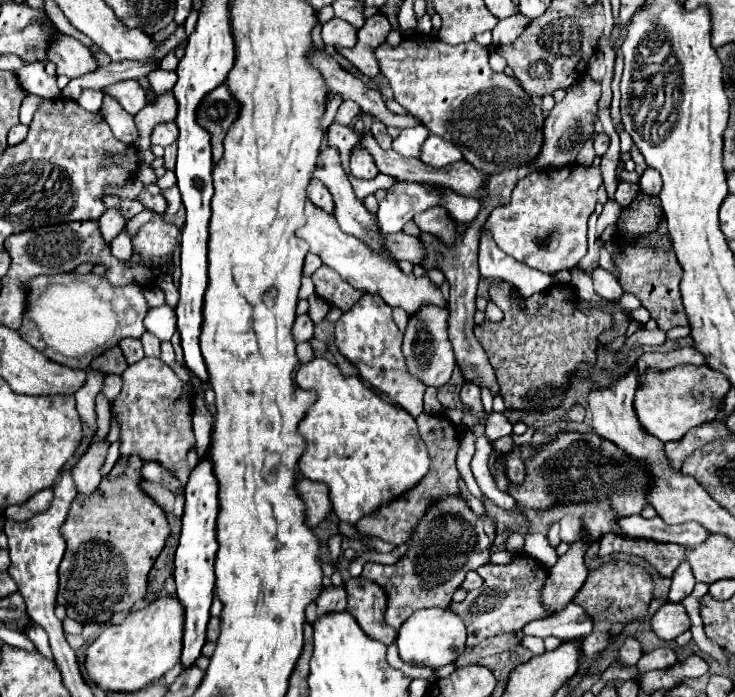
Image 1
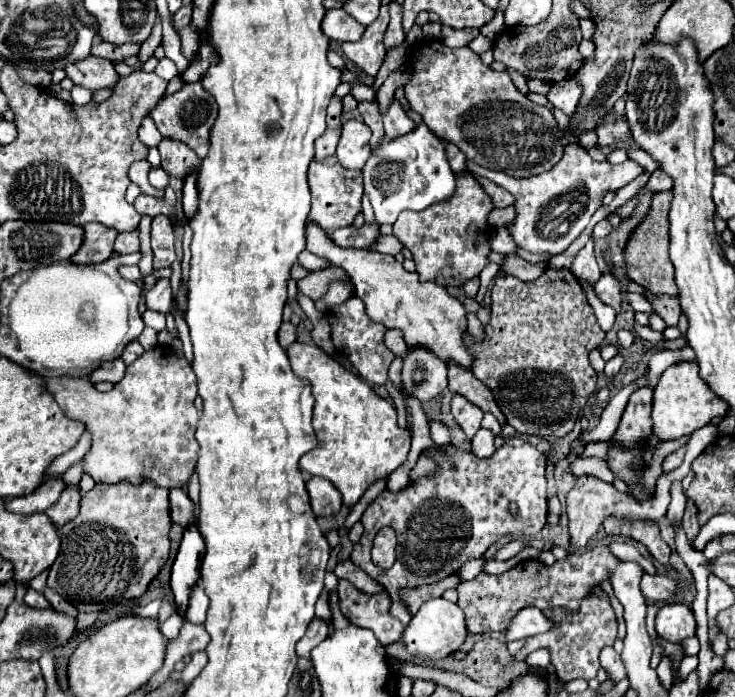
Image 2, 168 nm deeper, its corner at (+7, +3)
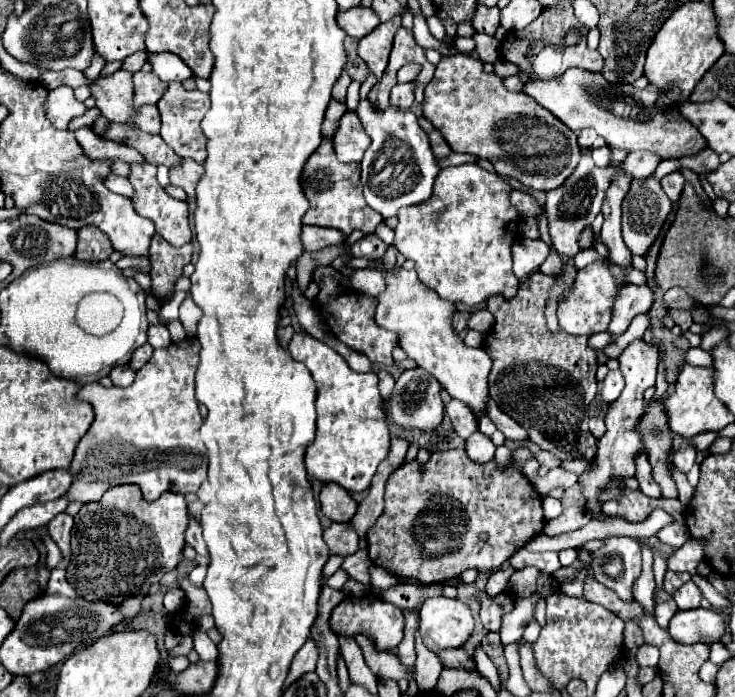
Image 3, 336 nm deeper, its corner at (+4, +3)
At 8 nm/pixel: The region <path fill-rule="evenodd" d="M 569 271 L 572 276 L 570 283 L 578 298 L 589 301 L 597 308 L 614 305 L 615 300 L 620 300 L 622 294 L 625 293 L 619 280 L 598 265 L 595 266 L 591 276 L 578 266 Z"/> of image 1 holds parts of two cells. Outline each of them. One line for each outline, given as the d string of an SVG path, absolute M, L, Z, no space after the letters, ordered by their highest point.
M598 265L595 266L591 278L594 283L593 289L597 295L600 295L603 299L613 301L614 303L615 300L620 300L622 294L625 293L625 291L622 290L619 280L613 277L612 273Z
M578 266L573 267L569 271L572 276L570 283L572 287L574 287L579 299L589 301L589 303L597 308L600 306L614 305L613 301L603 299L603 297L597 295L596 291L593 289L593 279L586 271Z

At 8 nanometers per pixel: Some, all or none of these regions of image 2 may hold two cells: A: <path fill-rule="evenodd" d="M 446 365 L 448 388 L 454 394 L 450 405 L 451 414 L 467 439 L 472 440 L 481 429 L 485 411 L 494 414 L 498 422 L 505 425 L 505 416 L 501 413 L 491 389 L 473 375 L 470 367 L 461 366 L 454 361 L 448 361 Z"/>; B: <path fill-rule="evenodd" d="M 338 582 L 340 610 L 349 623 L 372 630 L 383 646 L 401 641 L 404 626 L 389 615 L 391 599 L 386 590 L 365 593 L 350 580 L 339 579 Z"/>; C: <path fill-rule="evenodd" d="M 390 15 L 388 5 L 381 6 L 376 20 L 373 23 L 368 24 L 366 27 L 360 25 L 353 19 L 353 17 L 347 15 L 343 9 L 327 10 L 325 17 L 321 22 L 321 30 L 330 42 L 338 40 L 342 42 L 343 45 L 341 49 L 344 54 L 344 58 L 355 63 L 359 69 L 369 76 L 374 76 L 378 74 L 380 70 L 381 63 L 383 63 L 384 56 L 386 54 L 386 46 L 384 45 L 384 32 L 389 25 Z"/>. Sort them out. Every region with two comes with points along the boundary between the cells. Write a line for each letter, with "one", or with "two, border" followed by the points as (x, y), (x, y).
A: two, border (454, 394), (460, 393), (484, 411)
B: one
C: two, border (365, 27), (358, 39), (343, 43)

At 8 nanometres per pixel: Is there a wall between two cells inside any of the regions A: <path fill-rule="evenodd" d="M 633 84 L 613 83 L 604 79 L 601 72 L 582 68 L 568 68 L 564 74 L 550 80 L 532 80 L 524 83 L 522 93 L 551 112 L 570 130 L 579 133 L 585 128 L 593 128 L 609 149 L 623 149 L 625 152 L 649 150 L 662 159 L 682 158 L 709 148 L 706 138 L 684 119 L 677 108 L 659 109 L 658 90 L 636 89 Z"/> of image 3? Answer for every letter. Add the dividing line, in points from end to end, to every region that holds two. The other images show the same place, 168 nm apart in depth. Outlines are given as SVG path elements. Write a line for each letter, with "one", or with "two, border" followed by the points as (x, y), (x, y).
A: one

